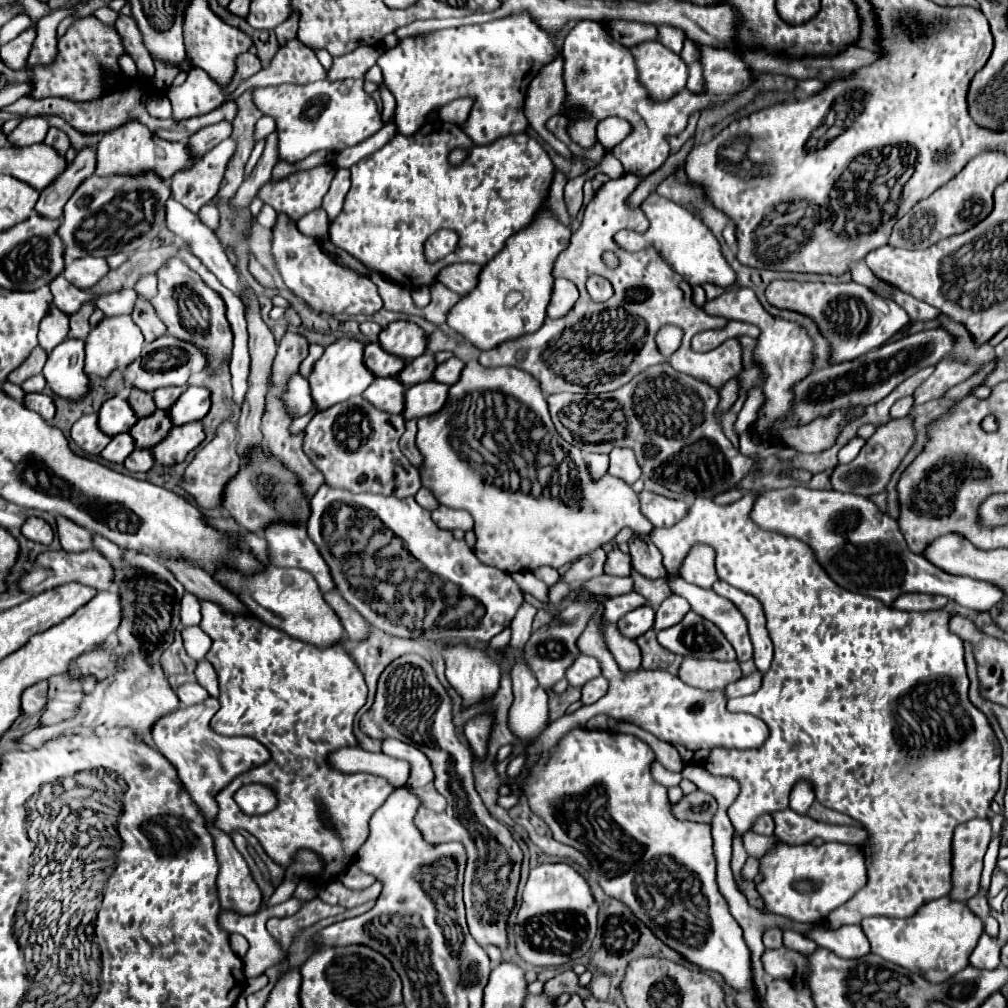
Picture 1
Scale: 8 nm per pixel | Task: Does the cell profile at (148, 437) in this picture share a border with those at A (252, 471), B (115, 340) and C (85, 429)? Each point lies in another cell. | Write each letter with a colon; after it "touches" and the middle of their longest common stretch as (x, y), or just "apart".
A: apart
B: apart
C: apart

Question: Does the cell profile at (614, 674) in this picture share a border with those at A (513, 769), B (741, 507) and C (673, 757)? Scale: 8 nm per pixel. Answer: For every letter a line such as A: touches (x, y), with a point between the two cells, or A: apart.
A: touches (524, 767)
B: touches (741, 749)
C: touches (652, 734)

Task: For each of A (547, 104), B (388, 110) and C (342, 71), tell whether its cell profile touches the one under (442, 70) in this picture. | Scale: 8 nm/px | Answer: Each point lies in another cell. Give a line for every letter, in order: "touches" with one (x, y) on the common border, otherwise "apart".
A: touches (529, 84)
B: touches (393, 97)
C: touches (379, 56)

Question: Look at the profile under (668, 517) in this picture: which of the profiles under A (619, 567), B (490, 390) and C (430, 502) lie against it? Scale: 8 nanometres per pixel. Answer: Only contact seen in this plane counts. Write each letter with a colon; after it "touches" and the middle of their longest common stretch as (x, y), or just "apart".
A: apart
B: touches (643, 512)
C: apart

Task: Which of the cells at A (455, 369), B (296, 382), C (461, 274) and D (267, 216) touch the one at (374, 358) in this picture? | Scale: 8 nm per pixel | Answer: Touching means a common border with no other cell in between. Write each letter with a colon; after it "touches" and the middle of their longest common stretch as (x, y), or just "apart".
A: apart
B: apart
C: apart
D: apart

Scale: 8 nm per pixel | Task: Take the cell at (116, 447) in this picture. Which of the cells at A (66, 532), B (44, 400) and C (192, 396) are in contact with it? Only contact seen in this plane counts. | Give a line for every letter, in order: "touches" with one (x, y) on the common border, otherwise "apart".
A: apart
B: apart
C: apart

